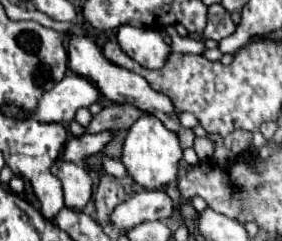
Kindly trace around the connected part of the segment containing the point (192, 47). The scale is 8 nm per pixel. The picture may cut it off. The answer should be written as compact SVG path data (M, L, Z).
M172 25L162 29L161 34L171 37L171 49L177 51L177 53L195 53L195 55L201 55L205 51L205 43L203 41L180 36Z

